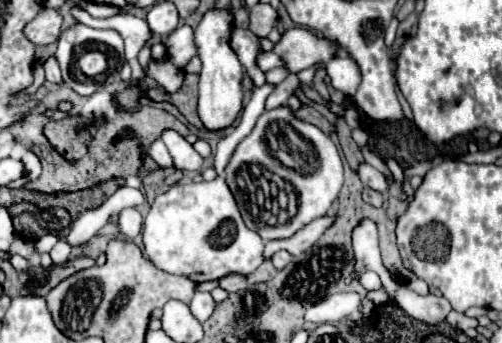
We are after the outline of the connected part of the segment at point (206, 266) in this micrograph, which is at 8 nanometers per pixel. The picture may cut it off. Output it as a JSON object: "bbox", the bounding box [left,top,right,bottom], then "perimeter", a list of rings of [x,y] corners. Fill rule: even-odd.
{"bbox":[143,84,273,282],"perimeter":[[[265,84],[263,88],[251,94],[251,100],[243,108],[241,122],[235,126],[221,142],[221,164],[217,162],[217,178],[211,182],[197,182],[197,184],[175,184],[165,194],[157,196],[151,204],[151,210],[145,218],[143,228],[143,244],[147,258],[163,272],[181,274],[191,278],[193,282],[205,280],[219,280],[227,274],[249,274],[263,262],[263,240],[257,232],[249,230],[241,218],[237,202],[223,178],[223,170],[235,152],[235,146],[253,130],[257,118],[265,110],[265,98],[273,90],[273,84]],[[223,220],[231,220],[235,224],[235,238],[229,246],[217,248],[211,244],[211,234]]]}

